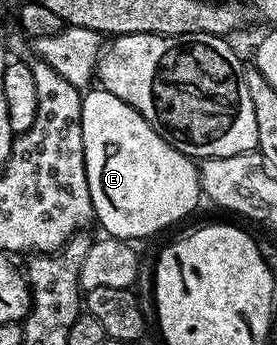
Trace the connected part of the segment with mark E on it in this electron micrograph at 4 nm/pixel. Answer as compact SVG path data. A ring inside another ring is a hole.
M99 86L85 91L82 96L82 146L94 220L108 231L105 233L109 237L137 242L143 236L152 236L186 219L202 200L197 161L165 142L134 106Z

